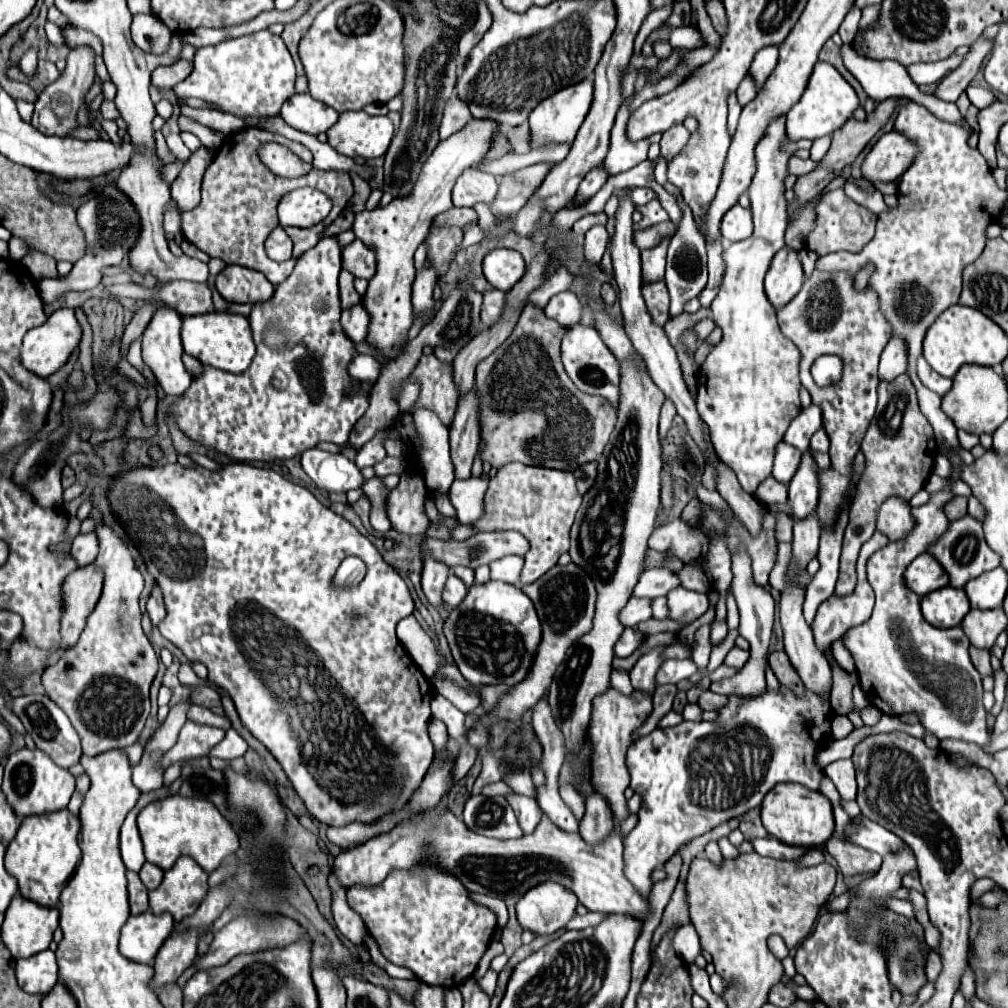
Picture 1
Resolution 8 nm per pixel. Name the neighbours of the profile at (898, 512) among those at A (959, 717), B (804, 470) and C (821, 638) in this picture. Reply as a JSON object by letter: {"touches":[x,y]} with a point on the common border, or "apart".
{"A":{"touches":[911,529]},"B":"apart","C":{"touches":[883,534]}}

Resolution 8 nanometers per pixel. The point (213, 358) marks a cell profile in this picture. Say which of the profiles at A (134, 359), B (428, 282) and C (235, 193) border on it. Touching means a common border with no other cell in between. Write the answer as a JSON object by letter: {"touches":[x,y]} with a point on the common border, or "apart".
{"A":"apart","B":"apart","C":"apart"}

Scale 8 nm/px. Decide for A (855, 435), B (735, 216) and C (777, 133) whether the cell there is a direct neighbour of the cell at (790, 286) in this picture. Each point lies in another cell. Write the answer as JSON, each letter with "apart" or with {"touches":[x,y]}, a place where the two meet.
{"A":{"touches":[795,295]},"B":"apart","C":{"touches":[764,280]}}

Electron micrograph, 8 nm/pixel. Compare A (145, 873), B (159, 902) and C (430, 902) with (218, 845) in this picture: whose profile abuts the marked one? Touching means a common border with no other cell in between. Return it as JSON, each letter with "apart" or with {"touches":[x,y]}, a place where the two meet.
{"A":{"touches":[156,865]},"B":{"touches":[193,860]},"C":"apart"}

